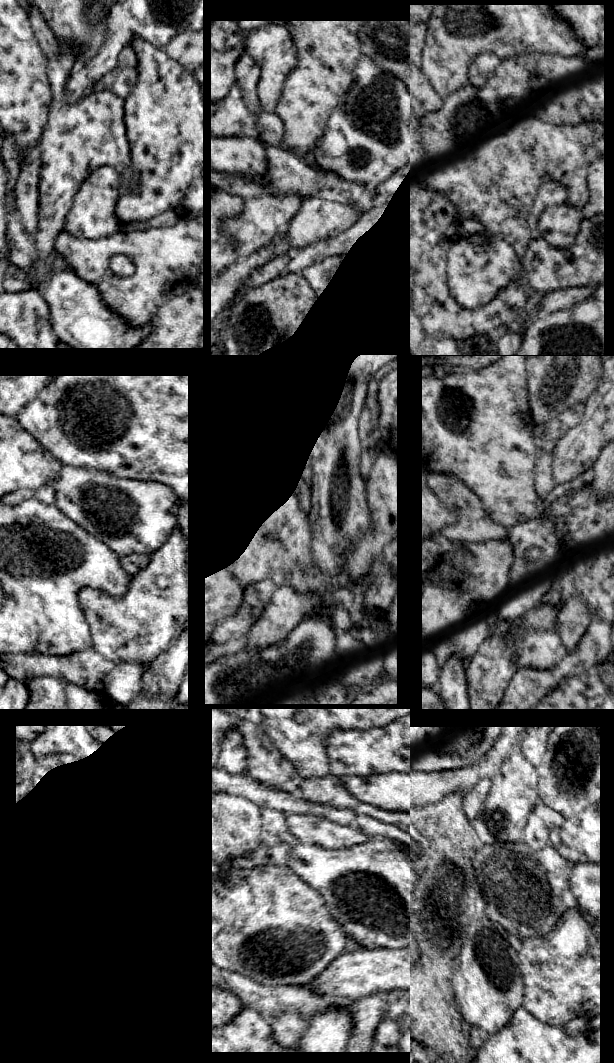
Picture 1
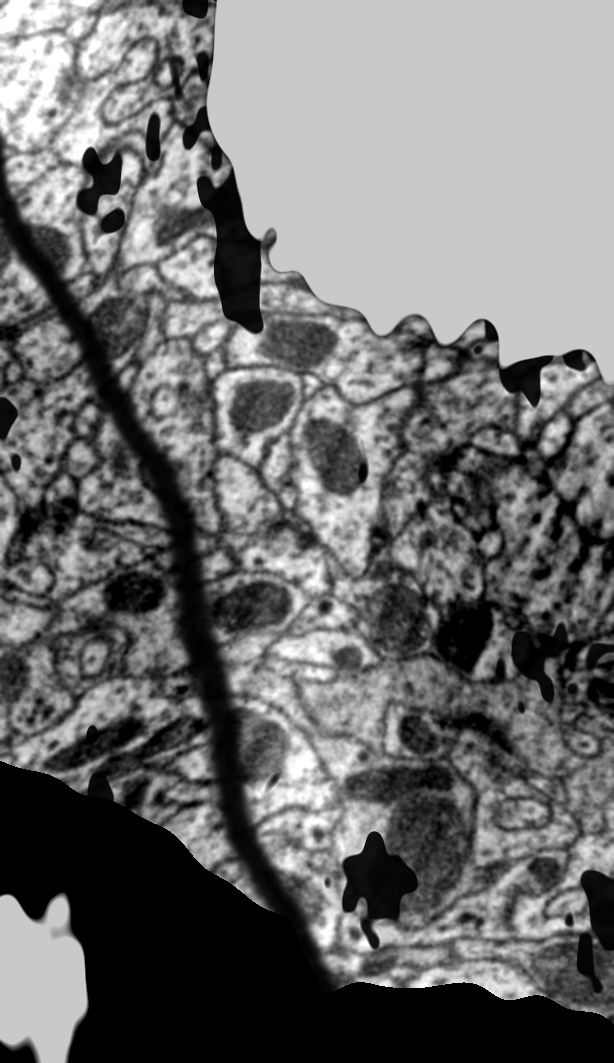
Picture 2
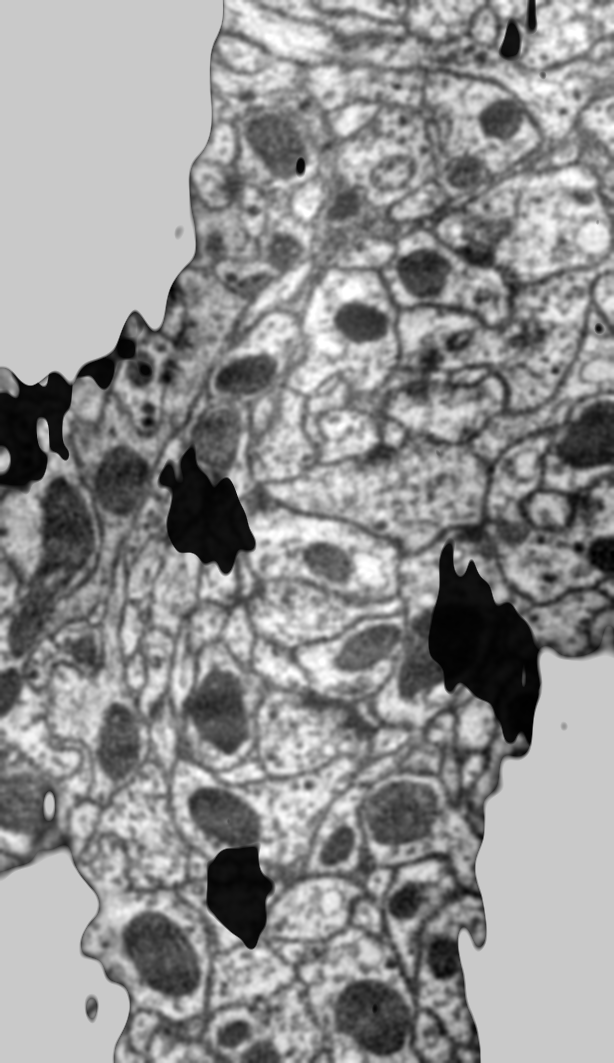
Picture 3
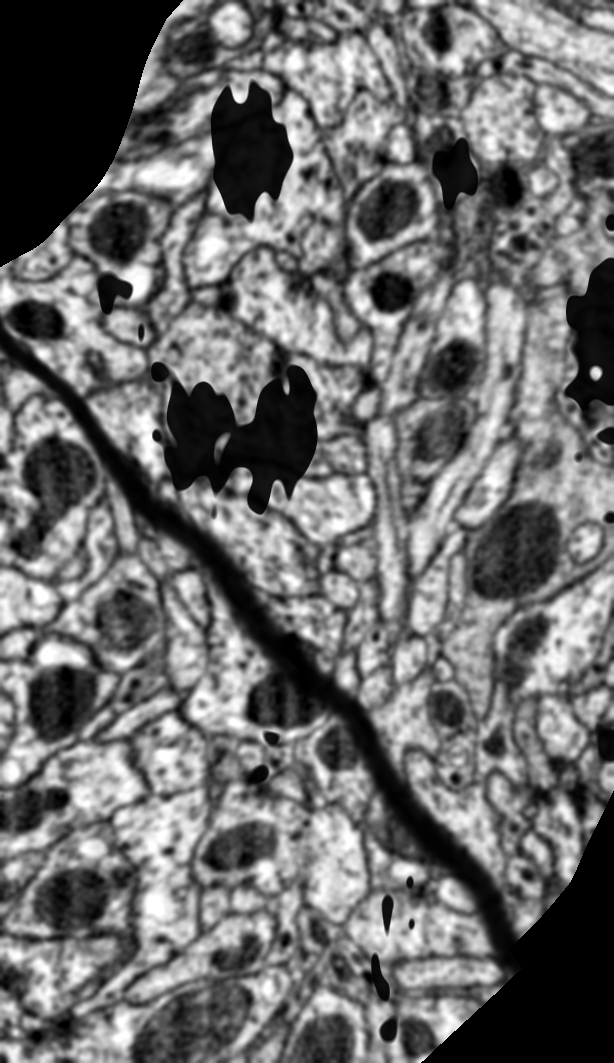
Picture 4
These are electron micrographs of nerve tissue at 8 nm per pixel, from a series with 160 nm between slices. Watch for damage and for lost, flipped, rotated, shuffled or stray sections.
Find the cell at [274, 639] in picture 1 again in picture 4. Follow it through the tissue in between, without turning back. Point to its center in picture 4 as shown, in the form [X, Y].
[563, 736]

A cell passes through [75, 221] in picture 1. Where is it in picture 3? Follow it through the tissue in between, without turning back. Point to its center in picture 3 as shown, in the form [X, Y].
[476, 718]

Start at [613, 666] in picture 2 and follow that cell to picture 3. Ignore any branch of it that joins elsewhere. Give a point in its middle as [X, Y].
[307, 199]

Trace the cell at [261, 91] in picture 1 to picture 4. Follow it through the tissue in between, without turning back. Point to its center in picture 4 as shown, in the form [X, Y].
[287, 309]

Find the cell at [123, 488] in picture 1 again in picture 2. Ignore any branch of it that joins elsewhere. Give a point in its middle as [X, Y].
[253, 407]

